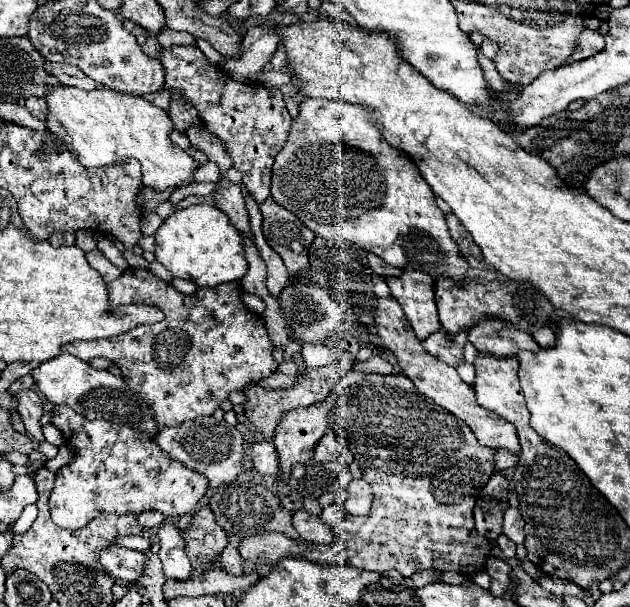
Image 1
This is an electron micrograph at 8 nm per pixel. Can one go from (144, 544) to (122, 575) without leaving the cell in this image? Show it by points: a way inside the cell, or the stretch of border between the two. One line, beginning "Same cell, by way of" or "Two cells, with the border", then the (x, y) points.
Two cells, with the border (115, 545), (120, 545), (144, 553)

